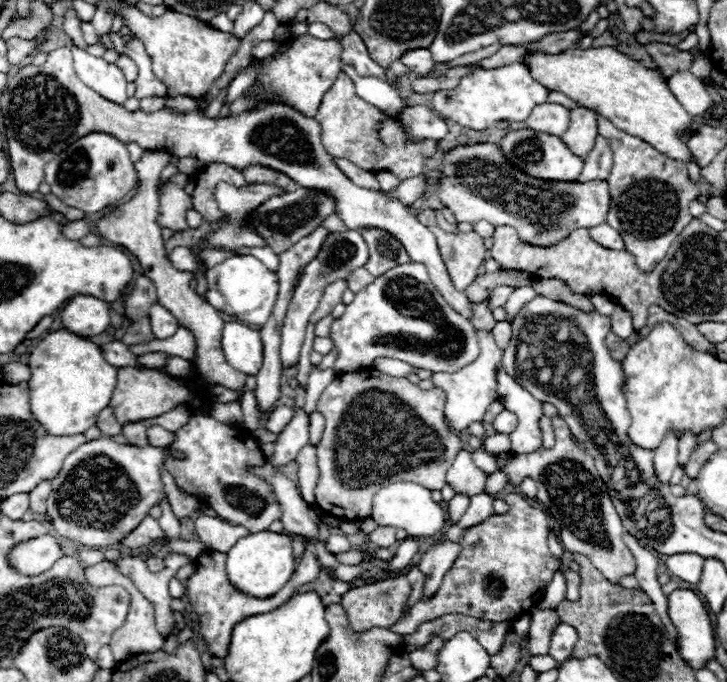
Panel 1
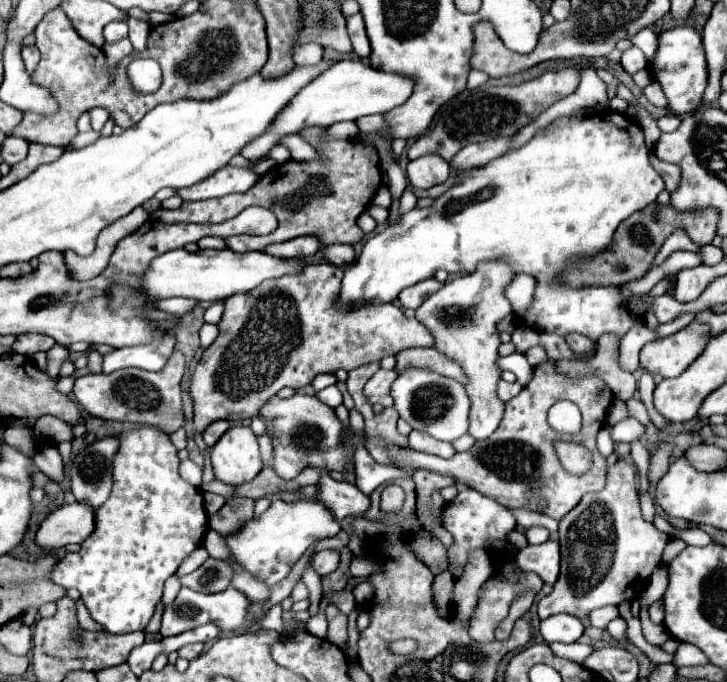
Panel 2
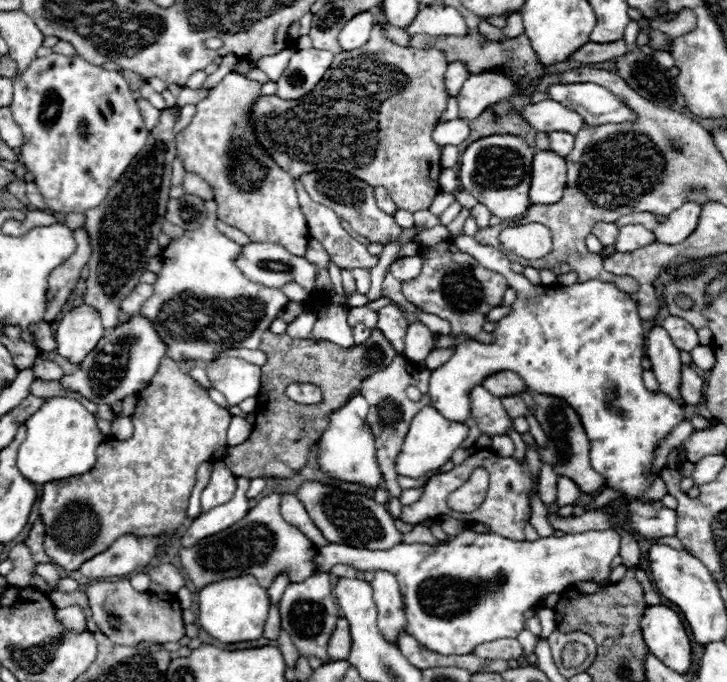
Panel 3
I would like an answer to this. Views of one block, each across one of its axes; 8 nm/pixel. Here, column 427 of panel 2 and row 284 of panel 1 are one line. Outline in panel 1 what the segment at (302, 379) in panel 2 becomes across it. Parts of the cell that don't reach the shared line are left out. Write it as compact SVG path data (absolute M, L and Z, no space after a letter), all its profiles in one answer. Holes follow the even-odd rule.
M336 280L336 282L328 284L326 290L324 290L324 294L322 294L322 298L320 298L320 304L318 304L316 312L314 312L312 318L310 318L310 322L316 324L316 322L322 320L324 316L328 316L328 314L332 312L332 308L342 302L344 290L346 290L346 280Z

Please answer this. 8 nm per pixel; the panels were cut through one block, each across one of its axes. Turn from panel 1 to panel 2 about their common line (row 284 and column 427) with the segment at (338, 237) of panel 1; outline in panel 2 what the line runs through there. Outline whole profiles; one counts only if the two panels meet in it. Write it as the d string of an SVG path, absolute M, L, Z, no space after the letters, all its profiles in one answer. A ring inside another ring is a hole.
M494 260L494 262L482 262L480 268L474 274L466 274L460 278L454 278L446 282L438 292L428 296L424 304L416 310L416 318L434 334L434 348L444 352L448 358L456 360L466 376L470 378L466 384L472 408L470 408L470 436L474 440L486 440L500 424L502 414L504 414L504 402L498 400L496 396L496 384L500 380L500 368L496 366L498 360L498 346L500 346L500 334L498 334L498 322L512 312L510 302L504 298L504 288L506 284L514 278L512 268L504 264L504 260Z

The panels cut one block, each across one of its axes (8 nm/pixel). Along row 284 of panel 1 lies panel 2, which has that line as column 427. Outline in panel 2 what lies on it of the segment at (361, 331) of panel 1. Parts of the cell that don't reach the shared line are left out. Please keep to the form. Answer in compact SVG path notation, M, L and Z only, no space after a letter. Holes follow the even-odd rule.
M404 368L398 378L394 380L390 388L390 396L394 398L394 408L398 410L400 418L406 420L412 430L428 432L436 440L454 442L456 438L464 436L468 432L468 412L470 412L470 400L466 394L464 384L438 376L438 372L426 370L426 368Z

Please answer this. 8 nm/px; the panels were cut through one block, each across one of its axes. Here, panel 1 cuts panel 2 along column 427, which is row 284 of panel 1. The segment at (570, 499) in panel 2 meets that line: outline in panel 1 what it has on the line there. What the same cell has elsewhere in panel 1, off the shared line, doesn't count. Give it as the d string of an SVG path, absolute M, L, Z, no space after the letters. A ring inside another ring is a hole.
M422 210L418 214L420 222L432 230L436 236L440 256L446 264L446 270L450 274L452 284L456 290L466 290L474 278L478 276L478 268L486 260L486 248L484 248L484 238L478 236L476 232L460 232L460 234L448 234L436 224L436 214L434 210Z

